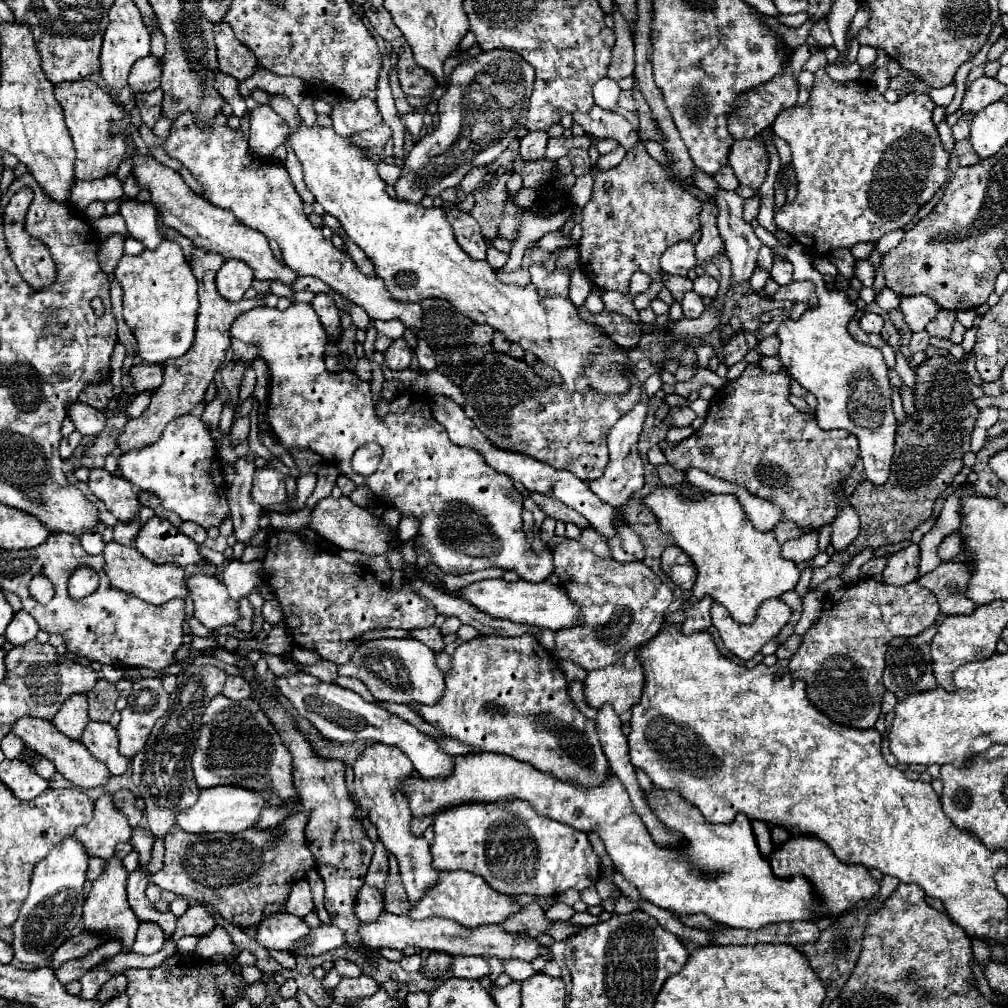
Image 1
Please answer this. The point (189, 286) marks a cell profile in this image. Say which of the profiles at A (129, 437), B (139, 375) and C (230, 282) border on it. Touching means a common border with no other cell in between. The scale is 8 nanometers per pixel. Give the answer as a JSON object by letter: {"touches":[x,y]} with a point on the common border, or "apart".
{"A":{"touches":[196,316]},"B":{"touches":[152,363]},"C":"apart"}

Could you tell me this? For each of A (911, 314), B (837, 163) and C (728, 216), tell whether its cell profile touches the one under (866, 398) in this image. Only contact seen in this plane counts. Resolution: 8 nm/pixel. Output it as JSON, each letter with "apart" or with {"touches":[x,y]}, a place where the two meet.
{"A":"apart","B":{"touches":[803,246]},"C":{"touches":[757,236]}}

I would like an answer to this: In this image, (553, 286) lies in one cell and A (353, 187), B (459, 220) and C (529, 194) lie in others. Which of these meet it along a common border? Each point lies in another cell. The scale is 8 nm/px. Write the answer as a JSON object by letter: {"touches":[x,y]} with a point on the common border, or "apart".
{"A":{"touches":[545,296]},"B":"apart","C":"apart"}

